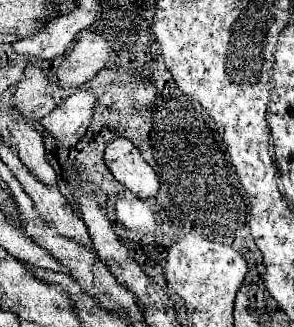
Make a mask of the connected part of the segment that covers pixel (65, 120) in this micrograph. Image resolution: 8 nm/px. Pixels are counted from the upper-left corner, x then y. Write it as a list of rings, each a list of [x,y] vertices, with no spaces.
[[[92,90],[74,92],[62,106],[54,108],[40,124],[52,134],[56,148],[70,148],[84,136],[94,114],[98,94]]]

